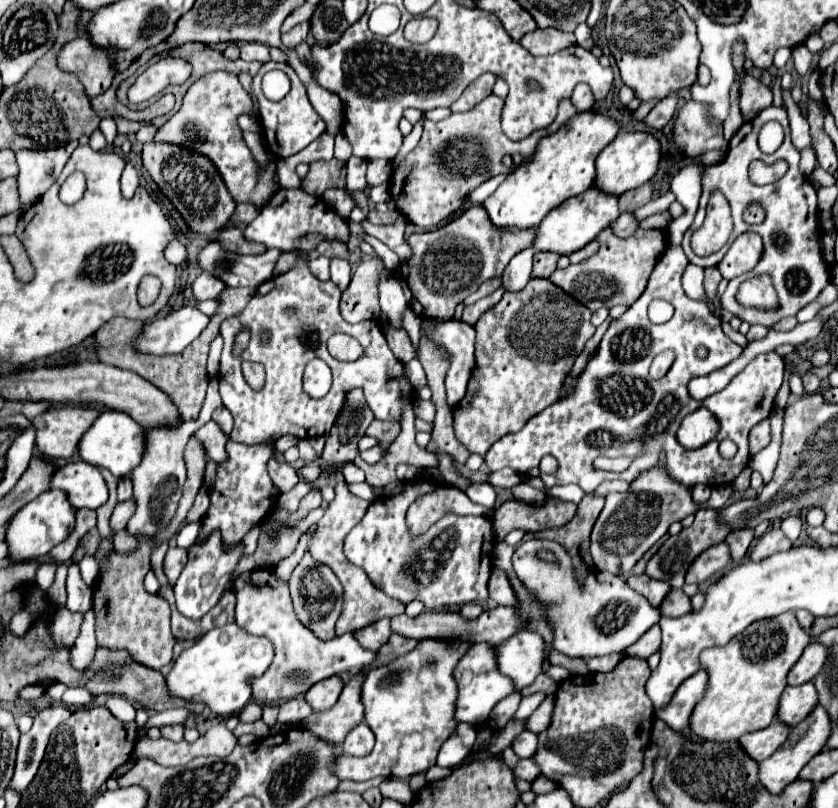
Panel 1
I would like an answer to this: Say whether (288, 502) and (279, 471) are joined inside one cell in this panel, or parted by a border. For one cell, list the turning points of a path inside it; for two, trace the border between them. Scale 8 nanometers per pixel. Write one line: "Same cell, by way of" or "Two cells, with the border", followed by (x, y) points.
Two cells, with the border (280, 493), (292, 491), (292, 489), (303, 479)

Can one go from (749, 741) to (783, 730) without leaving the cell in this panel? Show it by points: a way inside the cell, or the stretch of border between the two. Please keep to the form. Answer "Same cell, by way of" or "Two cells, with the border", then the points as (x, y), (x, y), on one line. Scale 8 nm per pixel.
Same cell, by way of (766, 734)

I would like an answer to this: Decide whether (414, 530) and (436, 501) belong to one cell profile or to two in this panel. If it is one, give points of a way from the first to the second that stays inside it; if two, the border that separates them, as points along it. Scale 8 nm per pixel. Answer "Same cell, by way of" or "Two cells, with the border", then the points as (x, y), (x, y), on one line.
Same cell, by way of (417, 520)

